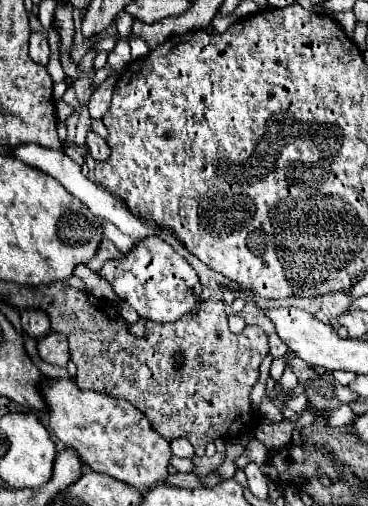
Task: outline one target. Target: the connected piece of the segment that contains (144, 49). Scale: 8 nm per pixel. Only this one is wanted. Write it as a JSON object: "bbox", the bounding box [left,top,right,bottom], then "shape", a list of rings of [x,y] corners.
{"bbox":[128,34,150,60],"shape":[[[131,34],[128,42],[130,42],[130,54],[132,59],[138,60],[138,58],[144,58],[146,54],[150,53],[147,43],[140,37]]]}

